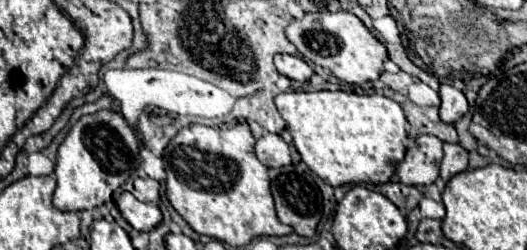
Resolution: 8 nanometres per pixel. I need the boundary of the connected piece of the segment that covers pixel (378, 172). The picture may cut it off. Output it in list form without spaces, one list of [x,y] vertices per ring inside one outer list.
[[[343,90],[292,91],[281,92],[275,98],[275,106],[287,122],[301,160],[331,186],[389,182],[397,162],[405,158],[404,142],[415,142],[405,129],[407,120],[403,108],[387,96],[359,96]]]

